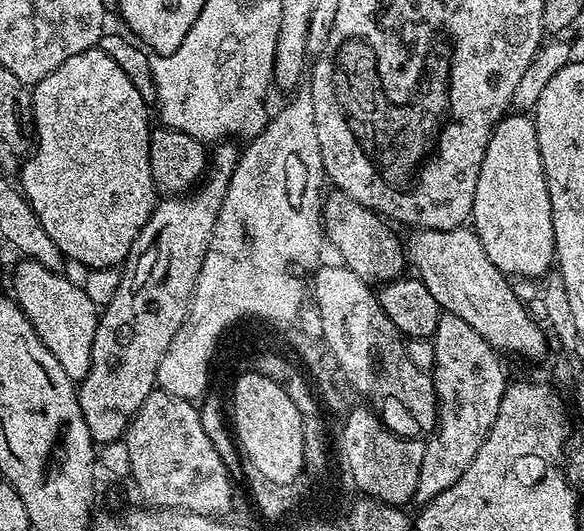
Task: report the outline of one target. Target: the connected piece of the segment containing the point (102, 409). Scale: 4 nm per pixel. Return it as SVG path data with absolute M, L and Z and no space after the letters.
M219 143L214 146L209 157L209 176L194 191L186 195L168 196L156 204L122 266L120 286L117 287L116 294L107 305L102 306L99 326L93 335L89 375L85 375L85 379L77 385L79 406L91 432L91 439L96 443L120 440L127 432L131 417L157 387L158 367L173 340L173 335L181 327L190 309L194 285L201 272L206 251L209 250L218 212L221 211L230 177L238 165L241 149L235 145L238 144Z

